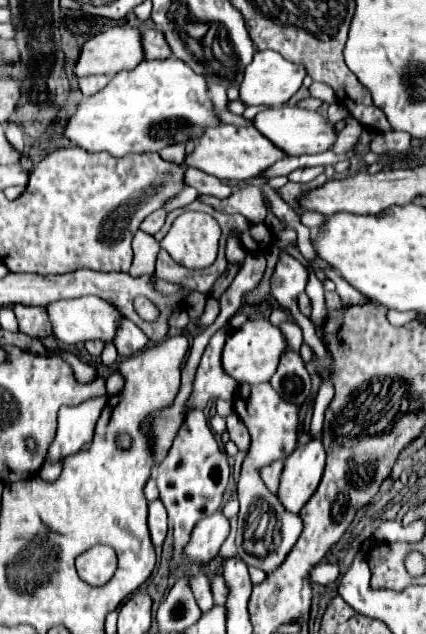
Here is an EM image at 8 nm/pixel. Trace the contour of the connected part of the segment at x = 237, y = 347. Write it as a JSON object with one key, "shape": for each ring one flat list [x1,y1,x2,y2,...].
{"shape":[[265,318,247,320,239,330,231,332,231,336,227,338,227,344,223,350,223,368,239,384,241,382,247,382,247,384,269,382,269,378,277,370,277,364,287,348,289,348,289,344,287,344,283,332,277,326,273,326,269,320,265,320]]}

